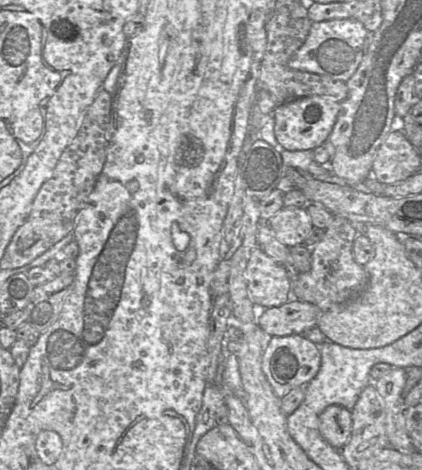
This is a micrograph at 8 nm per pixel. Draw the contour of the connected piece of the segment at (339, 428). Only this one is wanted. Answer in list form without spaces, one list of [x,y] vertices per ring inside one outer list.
[[[339,405],[328,406],[319,416],[319,431],[332,447],[341,450],[351,436],[351,411]]]

